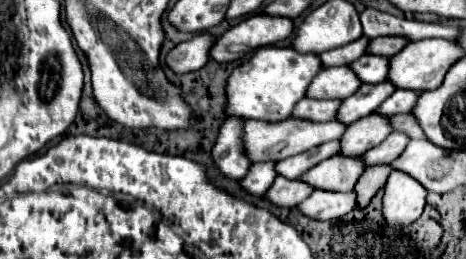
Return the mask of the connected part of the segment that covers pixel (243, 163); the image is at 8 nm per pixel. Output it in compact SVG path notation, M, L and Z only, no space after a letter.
M230 116L222 124L218 142L214 144L214 150L212 150L212 158L214 158L216 166L220 168L220 172L224 176L228 176L232 180L244 178L252 166L250 158L246 156L244 140L242 140L244 122L246 122L244 118Z

